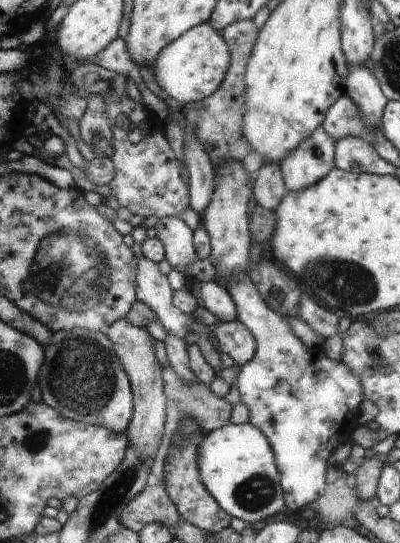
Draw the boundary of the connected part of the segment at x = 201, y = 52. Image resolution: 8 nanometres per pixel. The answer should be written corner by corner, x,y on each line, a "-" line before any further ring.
206,22
191,27
176,41
166,45
165,49
158,53
151,67
155,71
154,76
158,85
172,99
182,103
192,103
210,97
220,87
228,65
230,65
228,45
220,32

